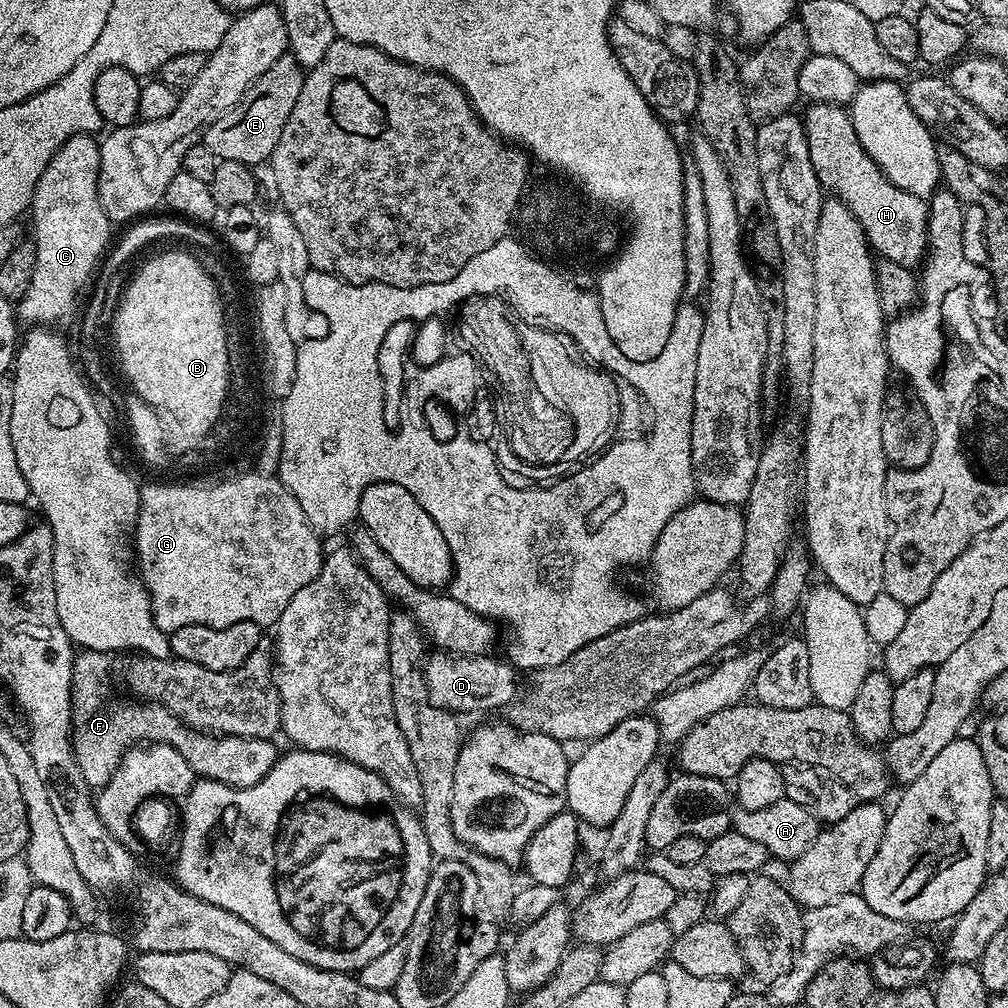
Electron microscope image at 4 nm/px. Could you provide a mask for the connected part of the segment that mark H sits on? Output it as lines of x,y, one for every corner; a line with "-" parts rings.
812,104
808,113
803,113
804,133
808,139
810,150
810,162
820,179
821,189
828,188
835,199
843,202
858,218
862,230
868,239
868,247
872,249
877,257
898,262
898,266
906,266
910,269
917,267
920,259
925,259
930,248
930,237
928,234
928,209
929,201
906,190
899,189
890,182
886,174
867,156
866,150
862,148
858,135
855,133
849,109
838,104

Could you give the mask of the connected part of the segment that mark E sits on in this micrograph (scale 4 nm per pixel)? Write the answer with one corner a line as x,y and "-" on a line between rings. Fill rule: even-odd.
286,54
259,76
242,94
242,98
218,122
214,122
202,133
202,143
214,154
217,160
233,160
249,166
257,166
269,159
278,146
278,138
282,138
282,130
286,130
286,122
290,118
290,110
294,110
294,102
298,102
298,94
302,94
302,86
306,70
296,57

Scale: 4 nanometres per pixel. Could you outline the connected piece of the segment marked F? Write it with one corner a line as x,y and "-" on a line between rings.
88,649
79,651
73,657
71,674
72,753
74,753
76,765
79,766
83,780
87,782
89,788
99,790
107,787
111,783
112,777
115,776
124,753
129,748
145,743
174,747
182,755
182,758
189,762
197,777
218,781
225,787
249,788
257,785
276,765
280,757
280,750
277,750
272,740
248,740
243,736
211,736
208,733
198,732
181,722
174,713
152,701
136,702
133,707
125,706
122,702
109,702
106,692
110,680
110,660
112,658
109,653

